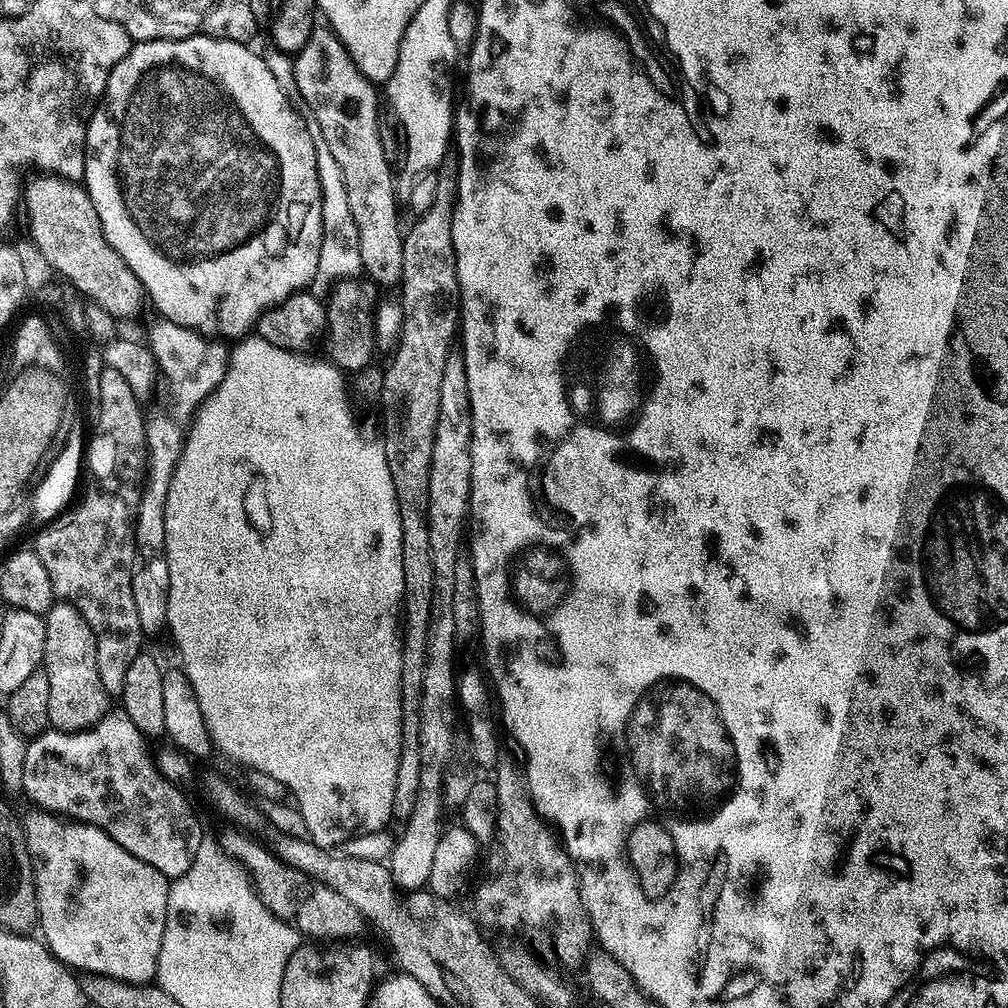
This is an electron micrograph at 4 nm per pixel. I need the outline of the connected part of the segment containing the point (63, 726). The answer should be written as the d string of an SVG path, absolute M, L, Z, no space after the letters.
M57 602L44 616L46 626L46 650L42 671L50 682L50 706L48 707L49 725L57 732L83 732L85 728L92 728L110 710L108 691L102 686L102 678L98 678L98 658L96 657L96 639L86 626L86 618L78 614L72 604Z

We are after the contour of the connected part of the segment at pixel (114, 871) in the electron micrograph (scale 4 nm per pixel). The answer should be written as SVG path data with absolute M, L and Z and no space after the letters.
M126 850L121 852L40 852L40 860L32 862L32 866L40 866L38 869L40 877L38 877L38 870L32 870L36 879L36 901L40 911L38 928L39 931L44 931L43 943L57 960L68 965L69 969L80 968L81 973L97 972L106 974L110 978L125 980L131 984L147 984L155 981L158 960L152 956L152 948L162 950L162 934L164 933L160 929L160 879L164 876L162 873L154 870L154 866L134 858L134 854L130 854Z

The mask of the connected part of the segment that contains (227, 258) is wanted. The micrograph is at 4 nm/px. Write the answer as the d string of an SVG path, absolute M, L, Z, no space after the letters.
M190 34L181 40L146 40L133 43L126 58L122 58L122 62L118 62L110 70L110 78L104 87L104 95L100 97L96 109L92 111L92 116L88 119L86 142L84 143L83 187L88 189L88 196L94 202L94 210L98 210L98 218L102 222L102 230L106 234L110 246L114 246L114 250L123 258L126 266L130 266L130 270L134 270L151 307L153 304L161 312L159 315L165 320L173 320L174 323L180 324L184 328L192 328L195 332L201 332L203 336L219 338L224 342L236 342L249 335L255 329L256 322L263 312L270 310L275 304L281 304L283 300L290 298L296 292L305 291L313 283L318 270L319 248L323 238L322 186L319 184L315 144L312 141L310 130L305 124L305 117L296 113L296 108L288 101L288 96L284 93L279 78L272 73L271 66L254 49L248 47L252 46L239 40L219 40L217 36L201 36L199 34Z

